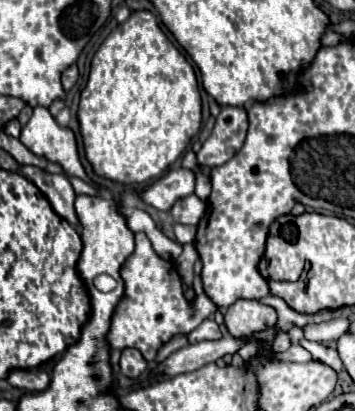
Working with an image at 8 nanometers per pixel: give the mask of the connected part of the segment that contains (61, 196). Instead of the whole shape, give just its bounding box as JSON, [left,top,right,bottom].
[22,167,82,233]

